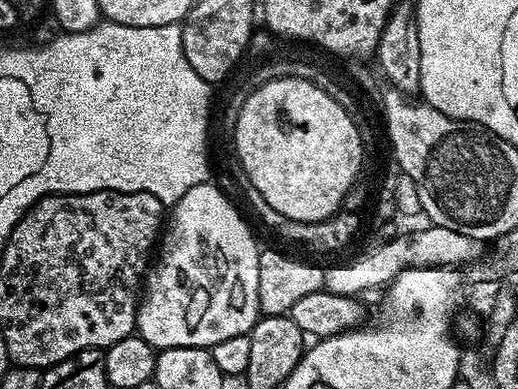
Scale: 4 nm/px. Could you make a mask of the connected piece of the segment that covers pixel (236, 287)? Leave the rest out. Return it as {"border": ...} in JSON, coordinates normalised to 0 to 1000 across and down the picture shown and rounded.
{"border":[[[407,468],[363,486],[330,530],[301,650],[264,781],[263,856],[305,902],[332,892],[407,895],[425,877],[477,859],[502,815],[498,661],[504,638],[442,512]]]}

